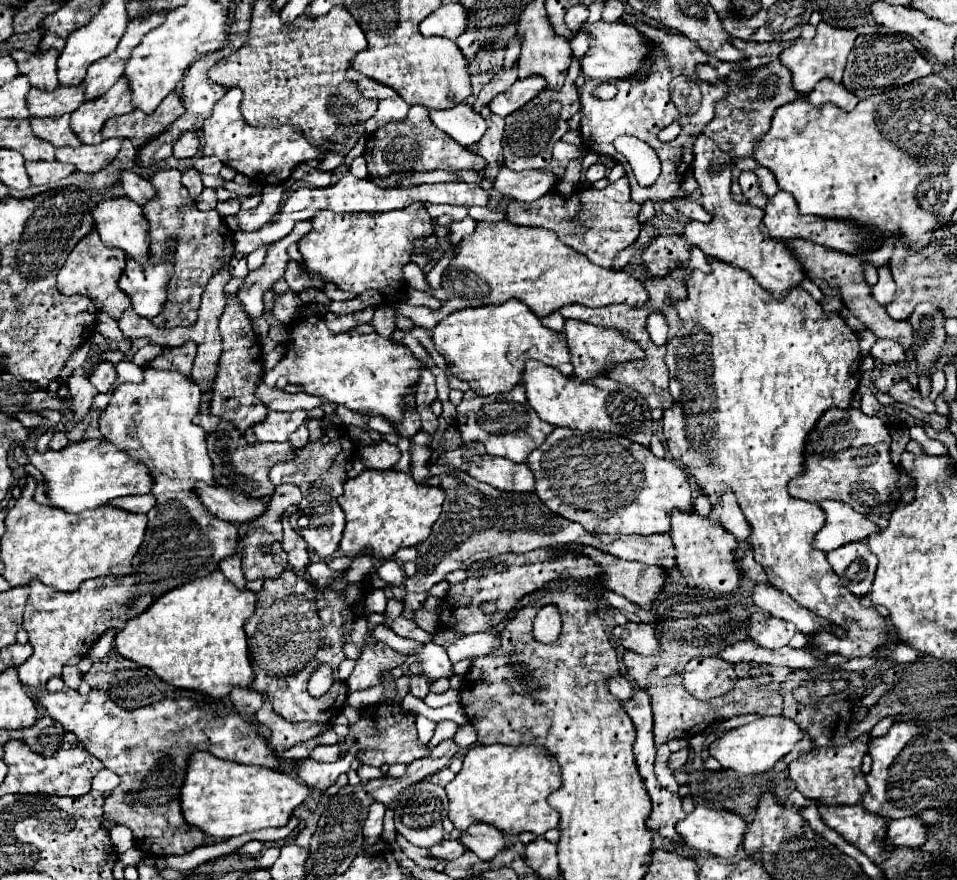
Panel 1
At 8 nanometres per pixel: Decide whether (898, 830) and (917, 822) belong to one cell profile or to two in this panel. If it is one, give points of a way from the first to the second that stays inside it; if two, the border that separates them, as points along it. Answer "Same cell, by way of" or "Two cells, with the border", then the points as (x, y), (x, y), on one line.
Same cell, by way of (904, 825)

